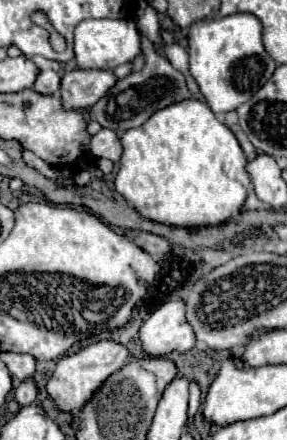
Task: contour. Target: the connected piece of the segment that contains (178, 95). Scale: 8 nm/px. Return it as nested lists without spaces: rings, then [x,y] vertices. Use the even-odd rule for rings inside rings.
[[[143,37],[141,39],[141,47],[145,51],[145,67],[139,73],[131,73],[125,79],[117,81],[93,107],[89,113],[91,121],[97,121],[101,127],[113,129],[113,131],[127,131],[133,127],[143,125],[155,111],[165,109],[167,105],[191,99],[191,91],[187,89],[187,81],[185,75],[181,71],[177,71],[165,57],[161,57],[159,53],[153,51],[153,43]]]

